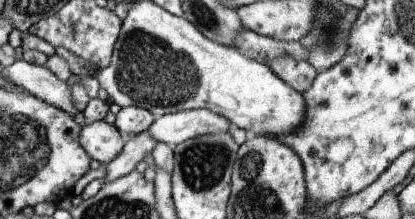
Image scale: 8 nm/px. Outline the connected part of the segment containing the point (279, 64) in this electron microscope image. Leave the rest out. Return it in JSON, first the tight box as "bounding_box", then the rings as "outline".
{"bounding_box":[266,57,318,94],"outline":[[[278,57],[266,64],[296,92],[304,94],[314,82],[318,71],[308,62],[292,57]]]}

